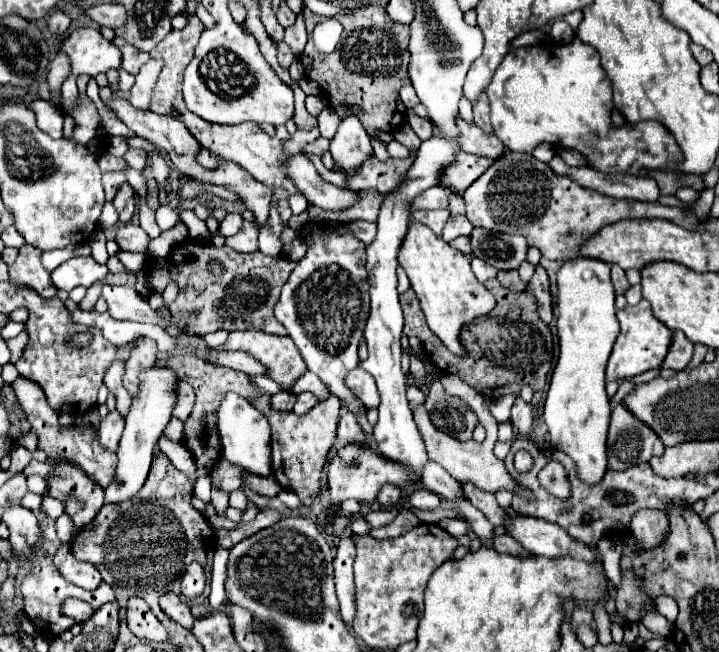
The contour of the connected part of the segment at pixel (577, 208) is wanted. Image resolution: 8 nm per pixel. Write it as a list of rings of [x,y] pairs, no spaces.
[[[506,151],[500,159],[496,159],[488,171],[484,171],[484,175],[480,175],[464,191],[464,201],[466,217],[474,227],[522,235],[530,247],[536,247],[542,257],[552,261],[568,261],[578,257],[584,241],[588,241],[602,227],[622,219],[660,217],[686,227],[688,217],[688,229],[698,225],[698,219],[692,213],[684,213],[680,207],[664,207],[658,201],[640,203],[604,197],[602,193],[592,193],[592,189],[576,185],[568,175],[554,173],[546,163],[534,159],[532,155],[512,151]]]

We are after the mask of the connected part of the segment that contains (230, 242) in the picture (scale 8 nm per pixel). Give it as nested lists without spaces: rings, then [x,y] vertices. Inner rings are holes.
[[[244,221],[242,229],[226,239],[226,245],[238,253],[254,253],[258,251],[258,225],[252,221]]]

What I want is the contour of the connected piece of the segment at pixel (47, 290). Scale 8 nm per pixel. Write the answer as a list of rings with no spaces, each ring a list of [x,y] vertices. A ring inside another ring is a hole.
[[[22,245],[18,259],[10,265],[10,281],[14,285],[28,285],[42,297],[54,297],[56,287],[50,273],[40,263],[40,251],[32,245]]]

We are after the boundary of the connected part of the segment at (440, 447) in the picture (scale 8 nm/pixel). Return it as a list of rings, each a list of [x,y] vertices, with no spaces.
[[[414,413],[414,421],[416,427],[422,433],[428,457],[434,459],[436,463],[440,463],[456,481],[460,483],[474,483],[480,489],[486,489],[490,493],[494,493],[496,489],[510,489],[510,491],[518,491],[522,497],[532,497],[530,493],[524,493],[520,489],[516,489],[516,483],[512,481],[512,477],[508,475],[504,461],[500,461],[494,453],[492,453],[492,445],[496,443],[496,433],[486,433],[486,441],[484,443],[476,443],[476,441],[456,441],[454,437],[446,435],[444,431],[438,429],[424,429],[424,413]]]

